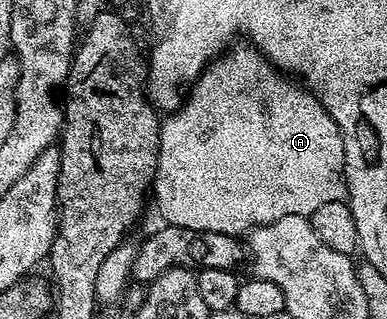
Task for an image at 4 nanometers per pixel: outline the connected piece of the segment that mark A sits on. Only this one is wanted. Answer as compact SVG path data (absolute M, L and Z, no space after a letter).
M232 47L216 56L191 85L186 93L185 102L180 104L177 111L170 113L160 123L153 200L155 196L155 204L159 207L159 212L164 216L164 221L167 224L181 226L189 230L229 234L239 238L250 233L253 228L260 228L263 224L272 224L286 216L306 216L309 218L313 214L313 210L317 210L317 206L325 206L325 202L337 202L347 198L347 183L343 177L343 139L341 138L341 130L337 130L337 122L333 122L333 118L323 109L314 94L300 86L294 79L288 78L275 65L270 64L258 48L246 47Z

